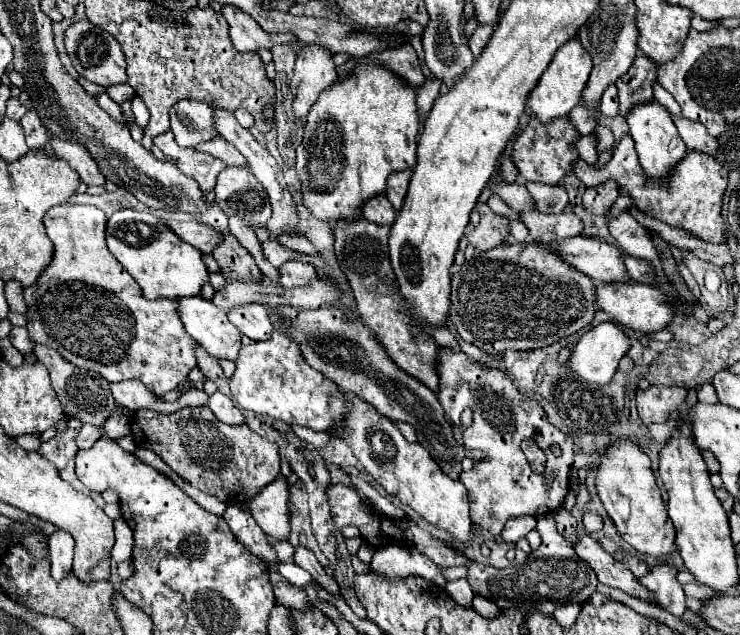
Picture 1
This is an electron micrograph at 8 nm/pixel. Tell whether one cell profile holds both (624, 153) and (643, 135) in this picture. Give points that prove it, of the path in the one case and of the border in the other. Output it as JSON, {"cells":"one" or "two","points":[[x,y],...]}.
{"cells":"two","points":[[630,135],[633,137],[634,147],[637,151],[637,156],[639,162],[641,163],[641,168],[643,168],[645,174],[648,177],[655,179]]}

